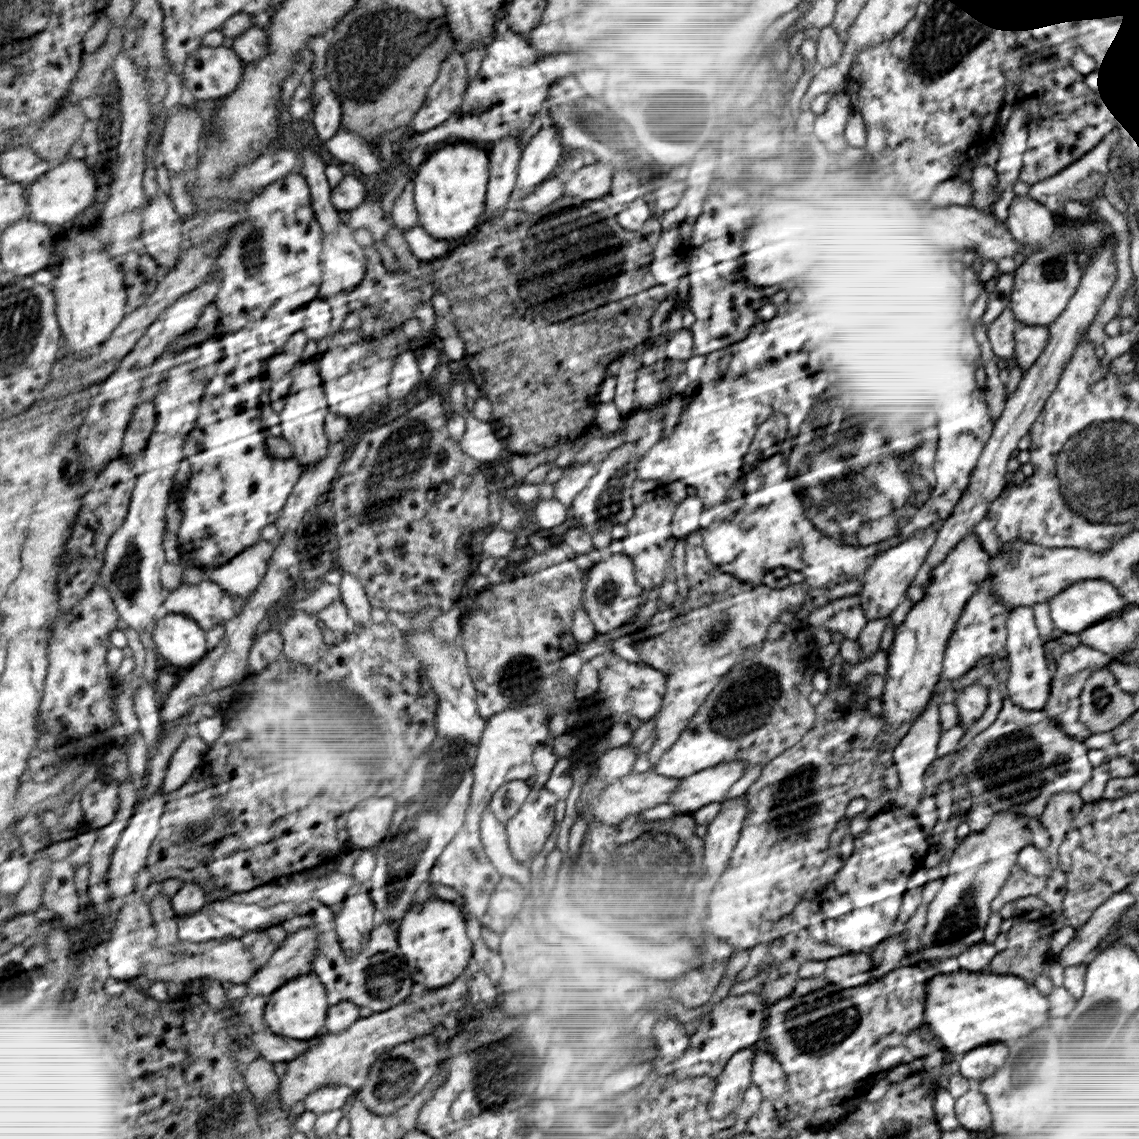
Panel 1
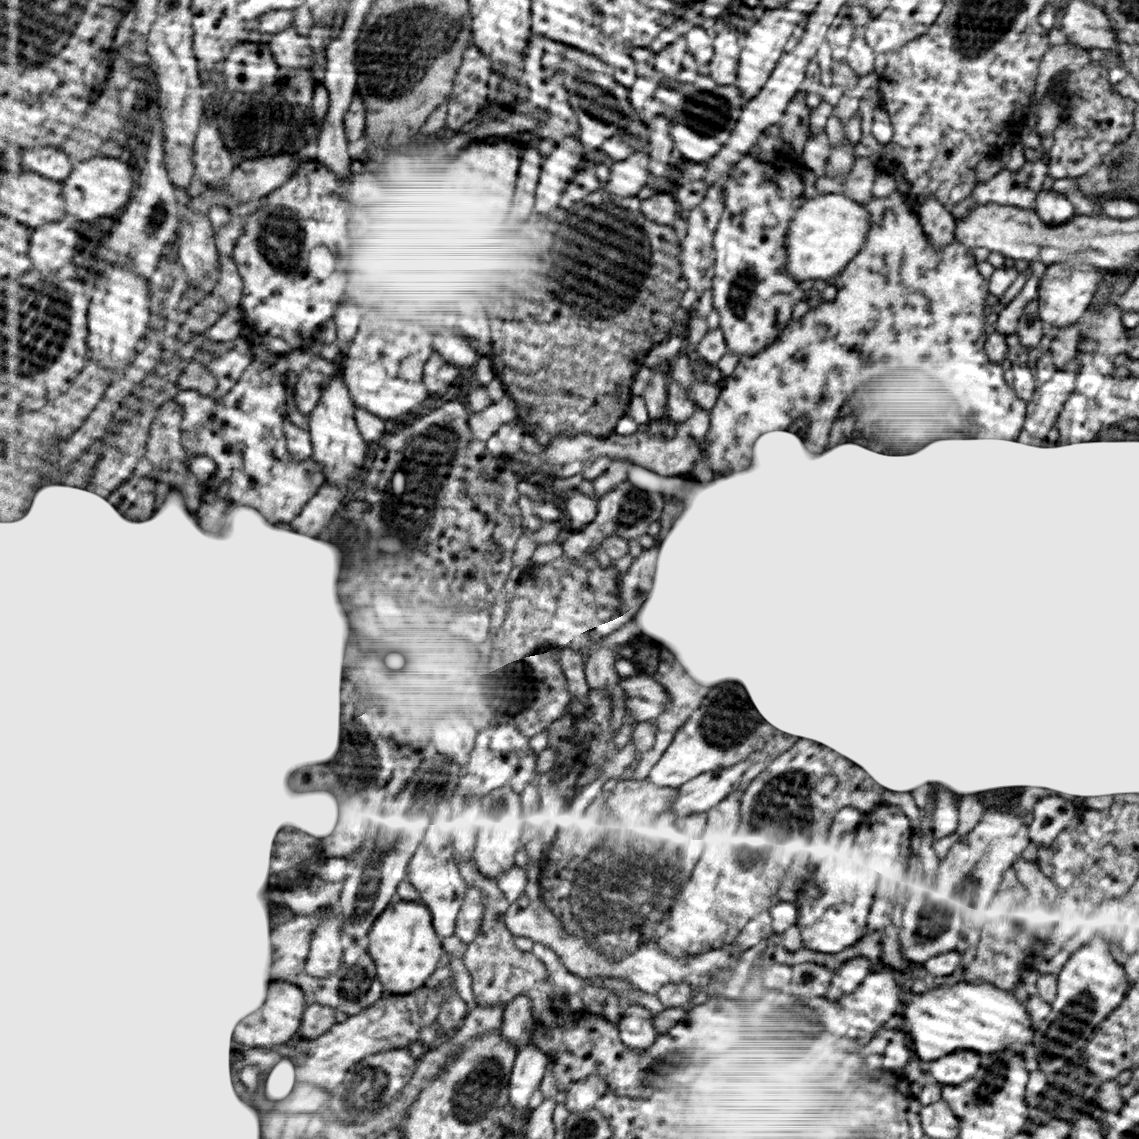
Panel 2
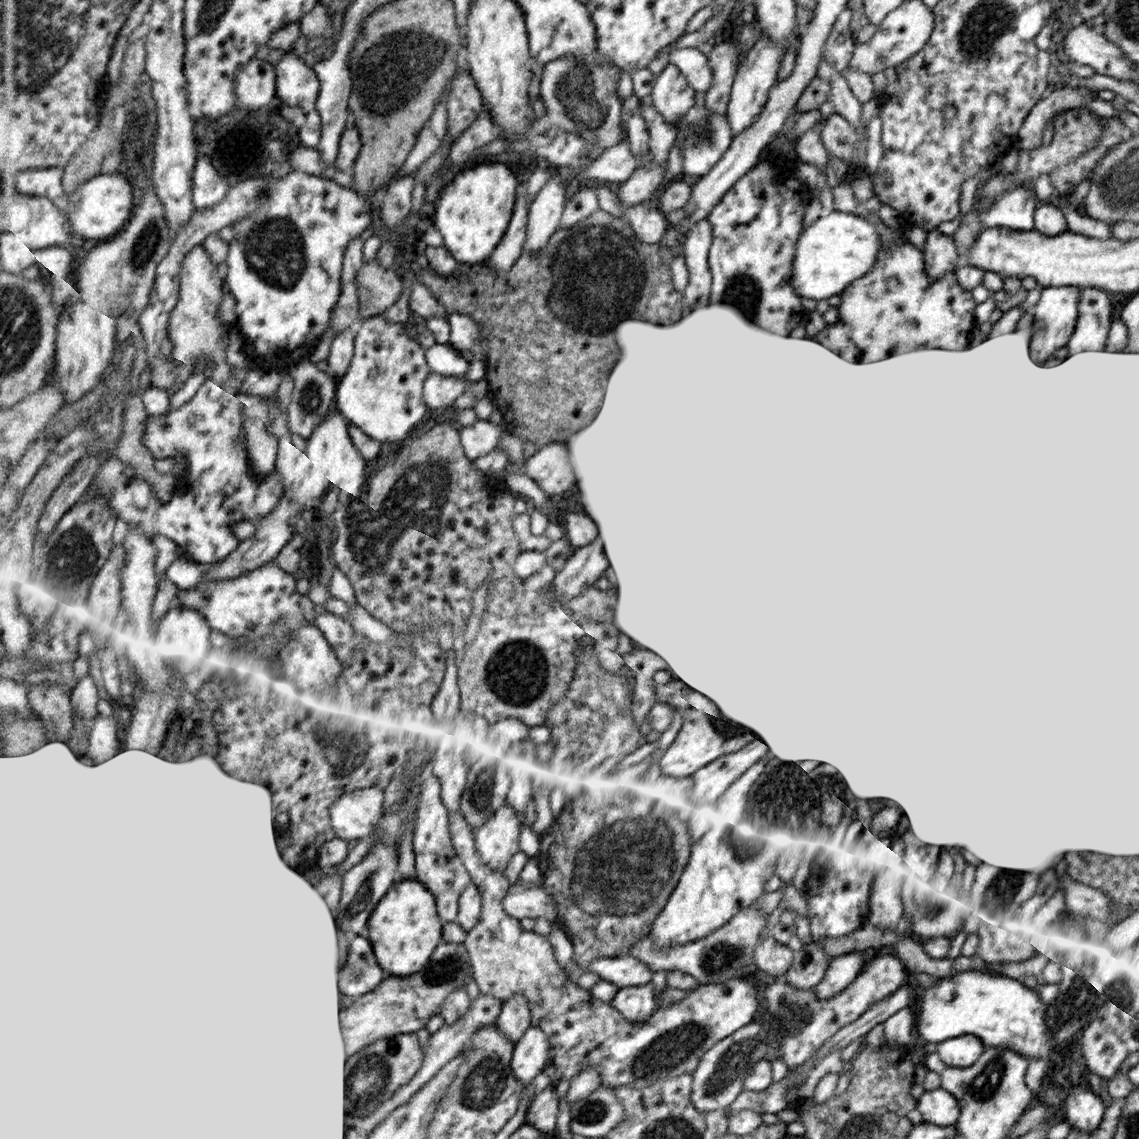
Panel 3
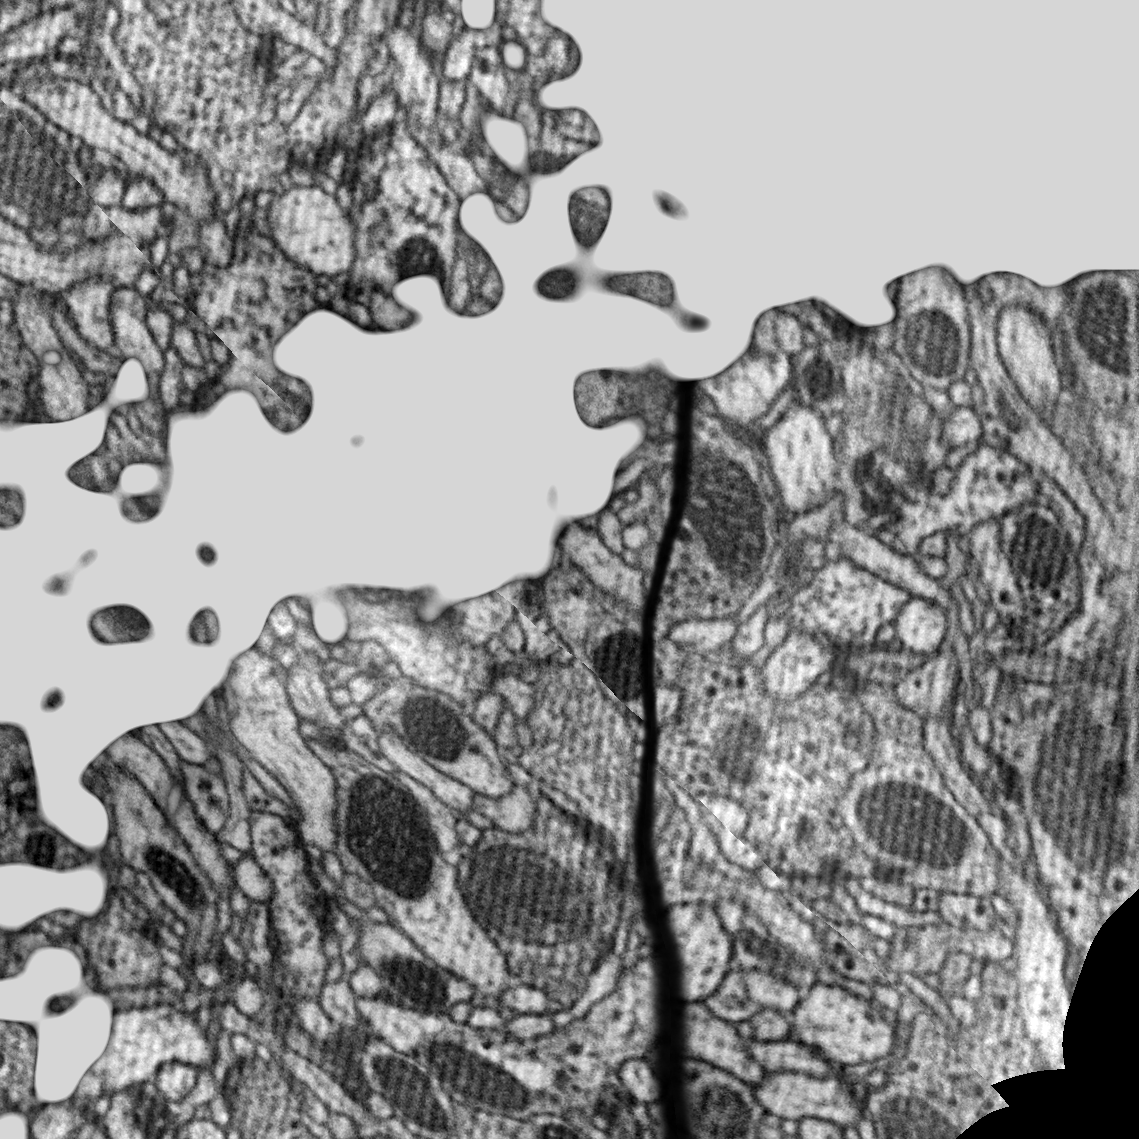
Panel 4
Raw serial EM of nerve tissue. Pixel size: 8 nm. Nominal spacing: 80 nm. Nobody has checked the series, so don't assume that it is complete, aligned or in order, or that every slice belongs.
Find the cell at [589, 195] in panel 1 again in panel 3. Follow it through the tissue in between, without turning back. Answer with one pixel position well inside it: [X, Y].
[639, 187]

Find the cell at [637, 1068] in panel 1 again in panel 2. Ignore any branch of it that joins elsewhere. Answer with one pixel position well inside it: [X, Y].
[580, 1097]

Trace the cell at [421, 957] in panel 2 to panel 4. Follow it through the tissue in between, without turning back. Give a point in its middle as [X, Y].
[689, 953]

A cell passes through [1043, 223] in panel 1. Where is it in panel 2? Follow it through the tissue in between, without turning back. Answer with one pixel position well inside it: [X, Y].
[1054, 209]

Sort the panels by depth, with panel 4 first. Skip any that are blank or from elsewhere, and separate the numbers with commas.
4, 3, 2, 1

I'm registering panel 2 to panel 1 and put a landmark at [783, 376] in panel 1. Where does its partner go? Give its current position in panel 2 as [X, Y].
[812, 371]

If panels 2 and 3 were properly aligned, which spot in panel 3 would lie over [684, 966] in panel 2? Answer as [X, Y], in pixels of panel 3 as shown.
[688, 948]

